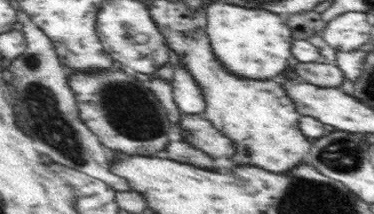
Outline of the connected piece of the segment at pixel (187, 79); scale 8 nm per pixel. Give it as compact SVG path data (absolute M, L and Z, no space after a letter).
M180 62L174 69L171 82L175 103L182 113L203 118L205 116L205 96L197 80L183 66L183 62Z

